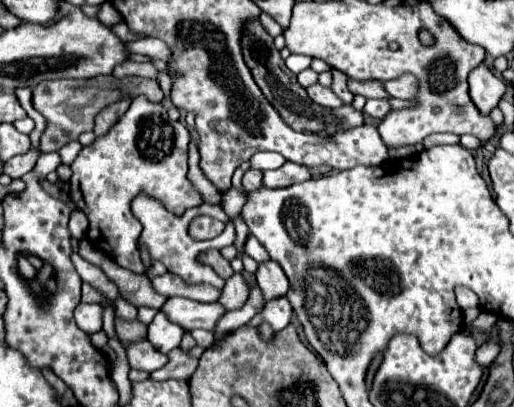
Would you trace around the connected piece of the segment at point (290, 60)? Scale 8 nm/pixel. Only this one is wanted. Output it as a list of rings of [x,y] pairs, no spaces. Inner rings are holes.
[[[289,55],[289,57],[285,59],[285,63],[287,63],[287,67],[297,75],[297,73],[301,73],[303,69],[307,69],[307,67],[311,65],[311,59],[305,57],[305,55]]]

